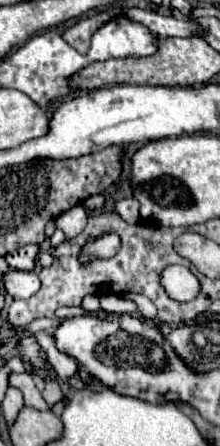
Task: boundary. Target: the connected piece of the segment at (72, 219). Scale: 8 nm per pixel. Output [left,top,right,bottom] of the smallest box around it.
[55,205,89,239]

